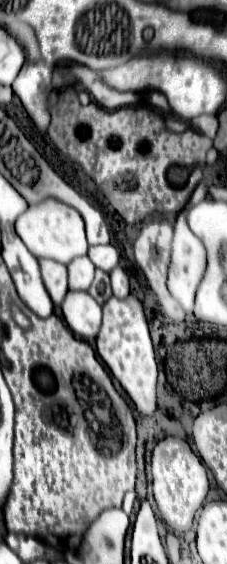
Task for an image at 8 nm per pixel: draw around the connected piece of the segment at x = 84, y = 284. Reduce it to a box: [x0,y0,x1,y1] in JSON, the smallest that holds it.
[68,255,94,291]

